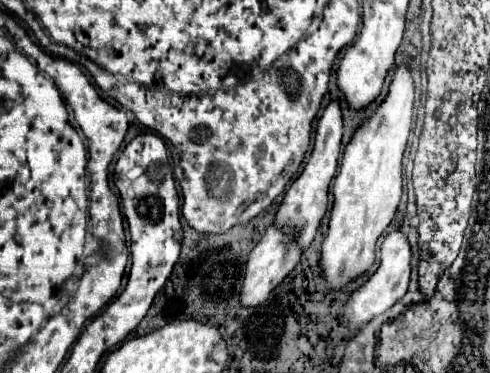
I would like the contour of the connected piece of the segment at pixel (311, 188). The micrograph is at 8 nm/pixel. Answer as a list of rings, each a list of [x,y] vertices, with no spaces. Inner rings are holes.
[[[330,100],[318,120],[316,126],[316,136],[314,136],[314,148],[312,154],[302,170],[302,174],[290,184],[290,188],[284,194],[284,200],[278,208],[276,214],[276,224],[280,228],[294,228],[300,246],[308,248],[308,244],[312,242],[320,220],[326,214],[326,204],[328,204],[328,188],[330,188],[330,180],[336,174],[338,168],[338,156],[340,156],[340,144],[342,144],[342,110],[340,110],[340,102],[338,100]]]

